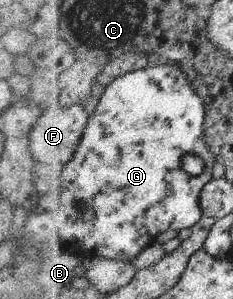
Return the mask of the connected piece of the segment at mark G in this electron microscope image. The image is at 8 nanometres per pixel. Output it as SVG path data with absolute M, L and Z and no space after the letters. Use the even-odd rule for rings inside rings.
M165 65L165 67L151 67L144 70L134 71L121 76L117 83L112 83L101 102L97 107L97 111L93 114L84 140L80 143L76 156L73 161L63 166L57 173L47 173L42 179L42 193L38 205L30 211L27 221L24 223L24 232L26 240L30 243L28 248L19 248L16 254L29 254L31 252L44 253L60 253L71 252L83 255L84 259L92 257L107 258L112 260L130 261L143 253L150 245L157 242L157 237L169 229L181 231L181 229L193 229L205 217L203 208L201 207L201 196L205 187L213 179L213 169L217 165L217 159L213 150L209 147L206 140L205 126L207 121L207 109L205 109L205 101L201 99L201 95L193 89L191 81L187 79L187 75L173 65ZM187 155L198 155L204 160L204 172L198 176L191 175L185 171L183 167L183 159ZM79 201L87 203L87 205L79 205Z

